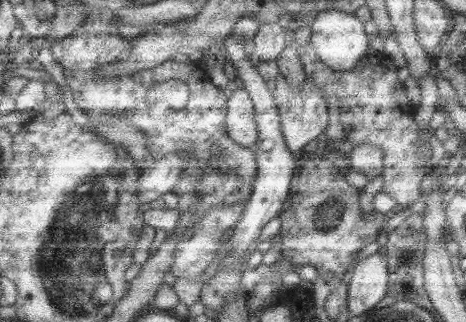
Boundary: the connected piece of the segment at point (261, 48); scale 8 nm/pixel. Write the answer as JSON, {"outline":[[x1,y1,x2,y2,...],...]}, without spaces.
{"outline":[[262,24,260,32,254,38,254,52,252,62,260,66,260,62,270,62,282,56,282,52,288,48,288,36,290,30,286,24]]}

